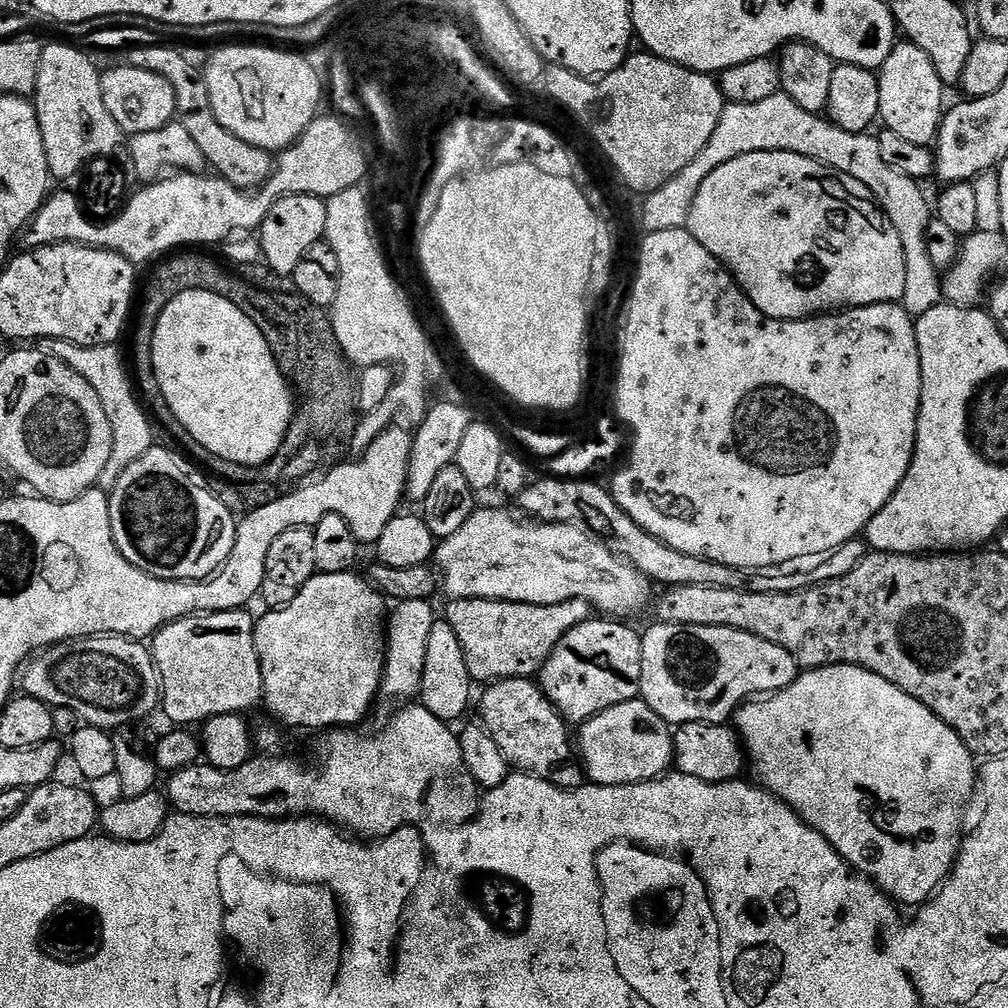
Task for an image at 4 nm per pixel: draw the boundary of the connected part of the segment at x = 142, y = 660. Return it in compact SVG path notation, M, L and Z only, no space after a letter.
M89 636L53 646L39 658L27 661L22 672L23 695L41 700L51 709L74 710L93 728L115 730L139 725L139 720L162 704L160 672L151 651L140 644L139 639L126 636Z

